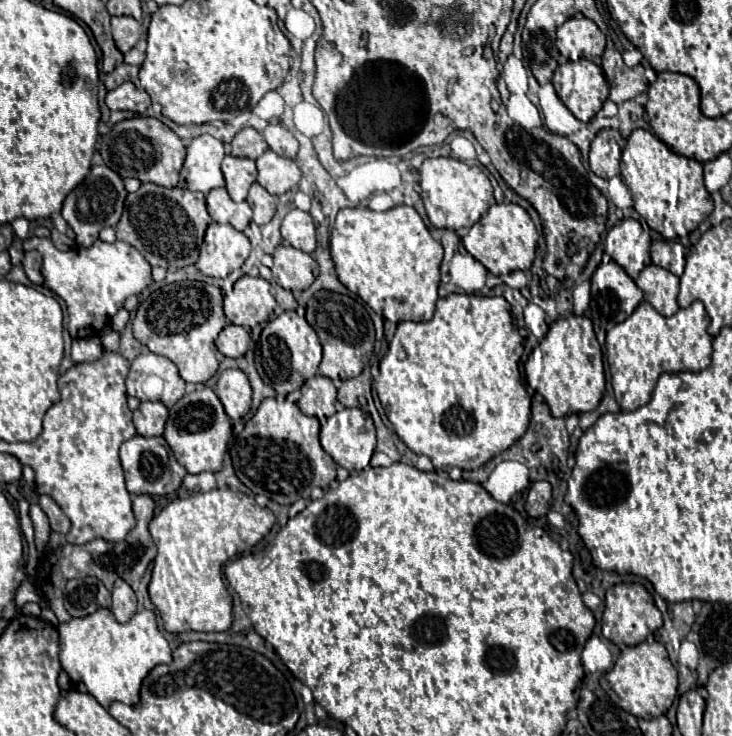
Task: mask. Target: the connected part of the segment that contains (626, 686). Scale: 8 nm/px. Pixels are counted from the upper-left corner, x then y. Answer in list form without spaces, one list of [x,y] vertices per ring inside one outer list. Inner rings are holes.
[[[647,638],[637,646],[625,646],[615,666],[601,677],[600,685],[623,710],[637,718],[649,720],[651,716],[665,714],[678,696],[678,673],[669,660],[665,646],[653,638]]]

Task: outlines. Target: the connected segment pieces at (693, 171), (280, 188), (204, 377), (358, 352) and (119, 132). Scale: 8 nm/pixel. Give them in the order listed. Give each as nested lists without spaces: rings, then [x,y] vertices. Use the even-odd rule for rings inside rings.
[[[633,130],[627,138],[627,146],[621,154],[621,178],[629,186],[633,196],[633,208],[645,218],[649,228],[659,232],[665,238],[681,238],[693,232],[711,212],[713,212],[713,200],[703,184],[703,166],[695,158],[681,156],[673,152],[665,142],[661,142],[653,132],[649,130]]]
[[[273,150],[257,158],[257,170],[257,182],[273,196],[289,192],[301,180],[299,166],[289,158],[277,156]]]
[[[175,282],[157,288],[139,304],[133,320],[133,334],[151,352],[173,360],[185,382],[207,382],[219,364],[215,338],[225,326],[223,296],[217,286],[203,282]]]
[[[319,290],[307,302],[307,322],[317,332],[323,346],[323,360],[319,364],[319,374],[335,380],[347,380],[361,374],[363,366],[369,362],[375,344],[375,328],[373,320],[365,308],[365,304],[353,296]]]
[[[137,116],[117,122],[109,134],[101,136],[99,152],[103,162],[115,170],[123,180],[137,178],[139,182],[153,182],[157,186],[173,188],[179,182],[179,170],[185,160],[185,146],[181,138],[157,118]]]

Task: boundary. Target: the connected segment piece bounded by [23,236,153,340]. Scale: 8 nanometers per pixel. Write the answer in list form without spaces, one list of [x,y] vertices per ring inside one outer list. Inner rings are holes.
[[[27,238],[23,246],[29,250],[37,250],[43,256],[43,276],[45,286],[61,296],[67,304],[69,314],[69,334],[77,338],[89,338],[101,334],[105,324],[123,308],[125,300],[131,294],[141,294],[151,282],[151,266],[143,256],[125,242],[101,242],[97,240],[91,248],[71,248],[61,252],[53,246],[51,238]]]

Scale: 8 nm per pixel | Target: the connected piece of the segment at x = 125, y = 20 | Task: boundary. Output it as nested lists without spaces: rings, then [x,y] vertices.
[[[131,16],[111,18],[111,30],[113,30],[113,40],[123,54],[129,52],[139,42],[141,36],[141,24]]]

